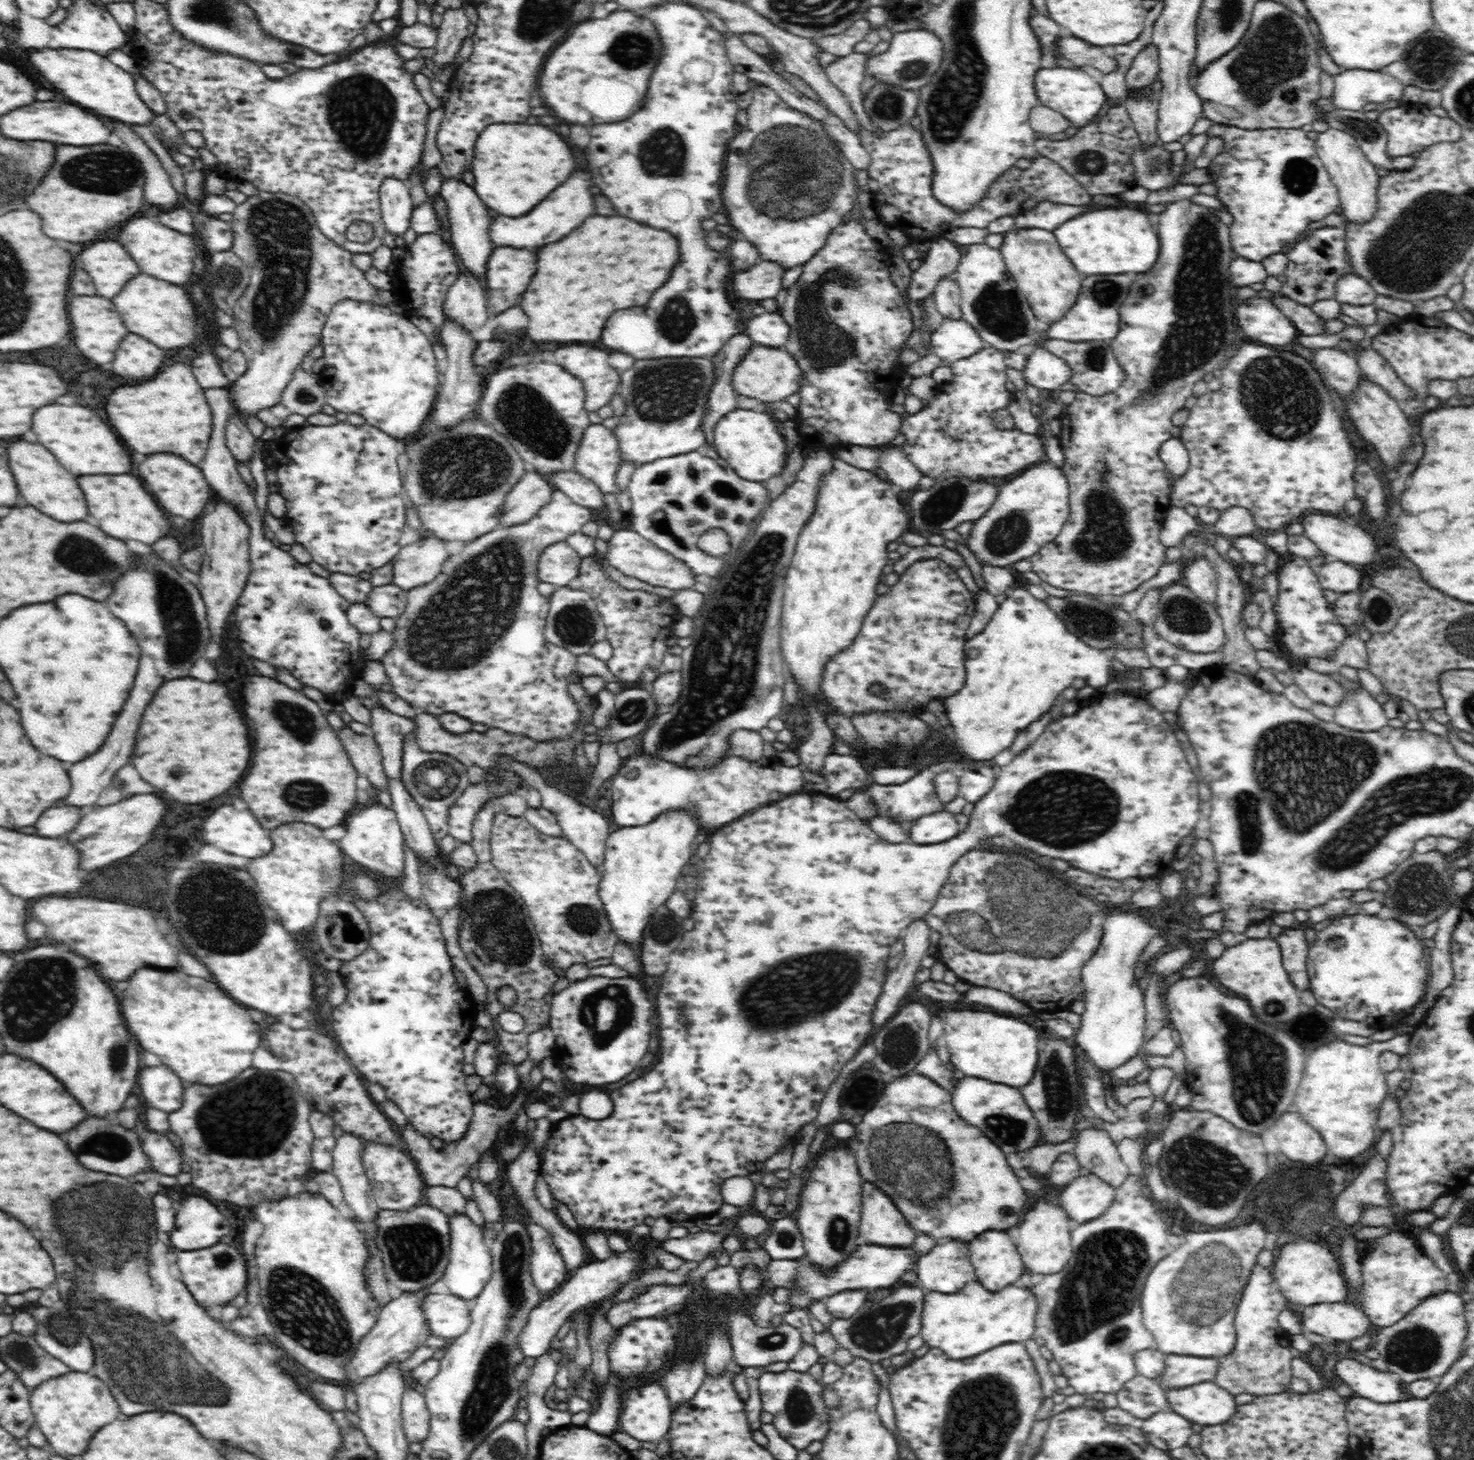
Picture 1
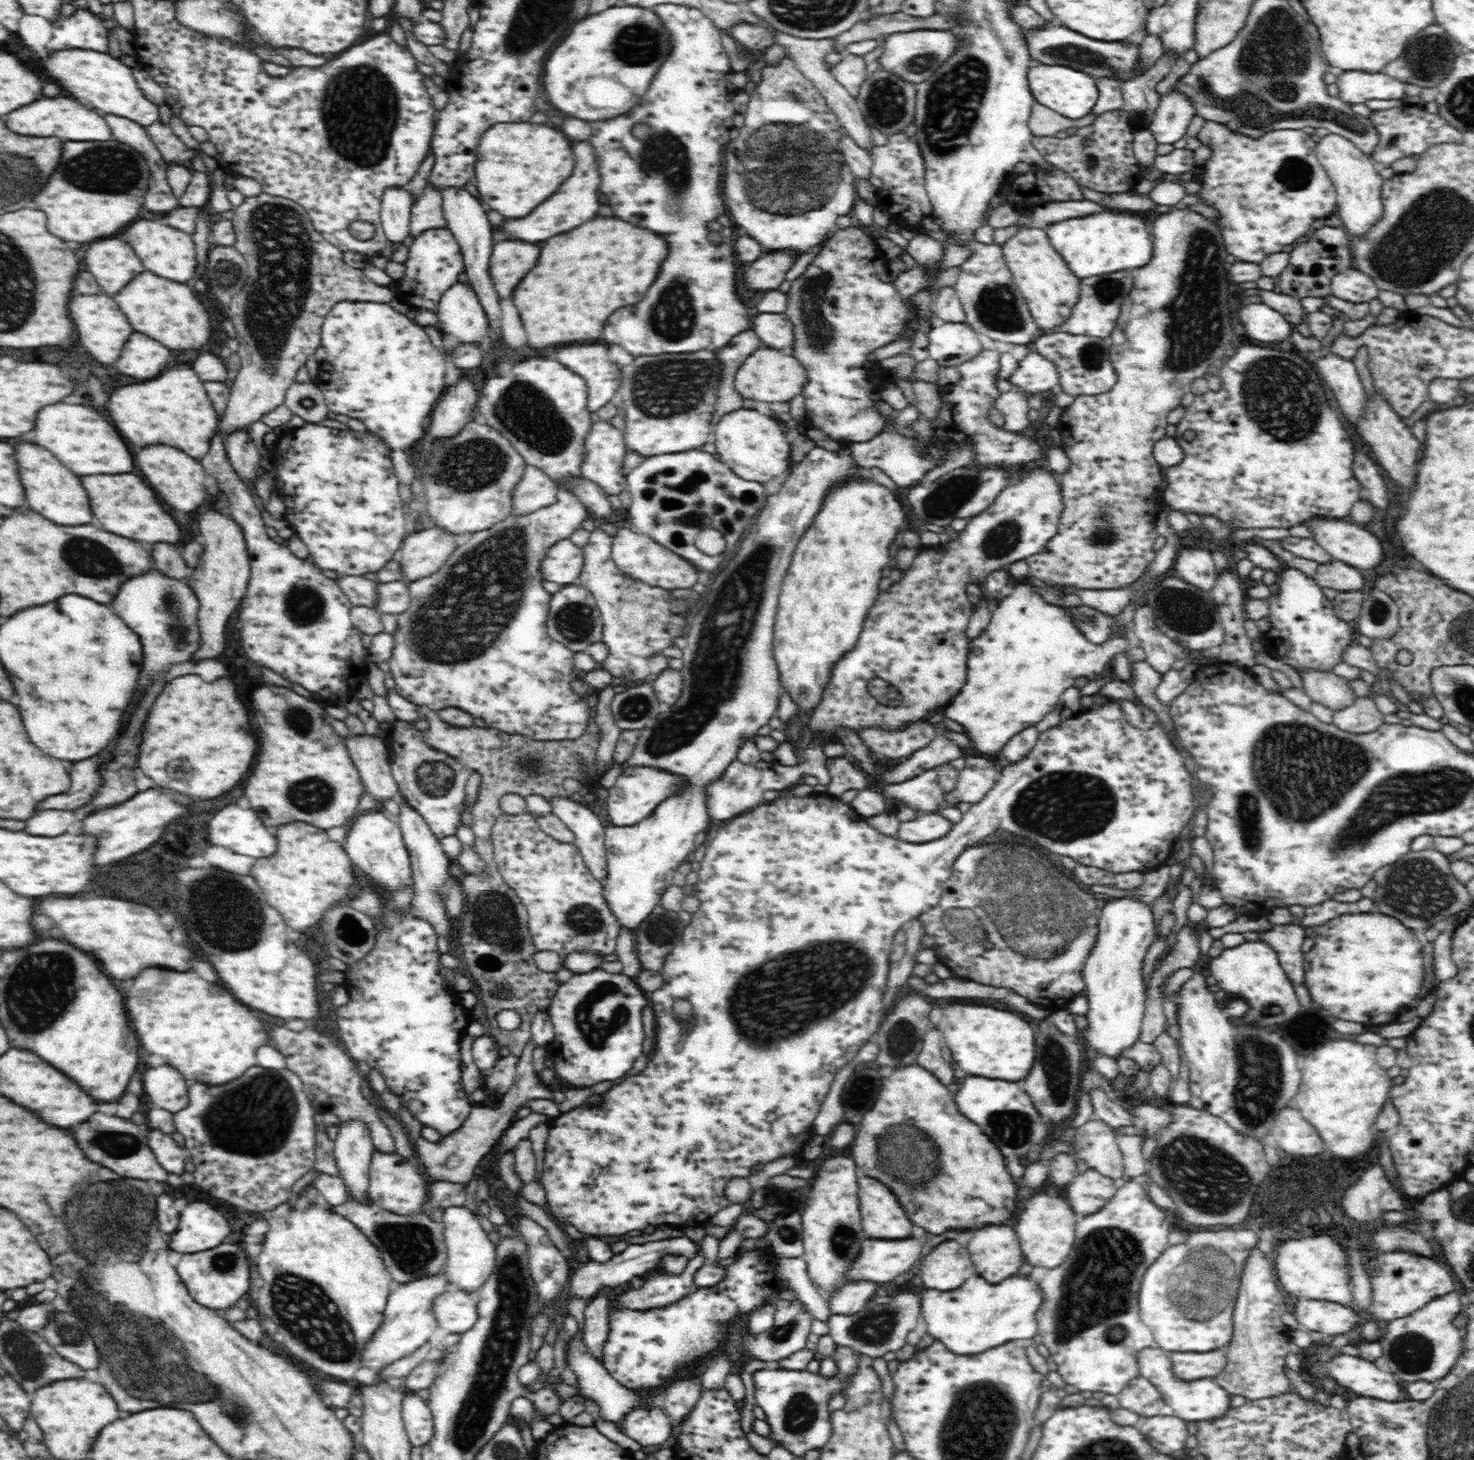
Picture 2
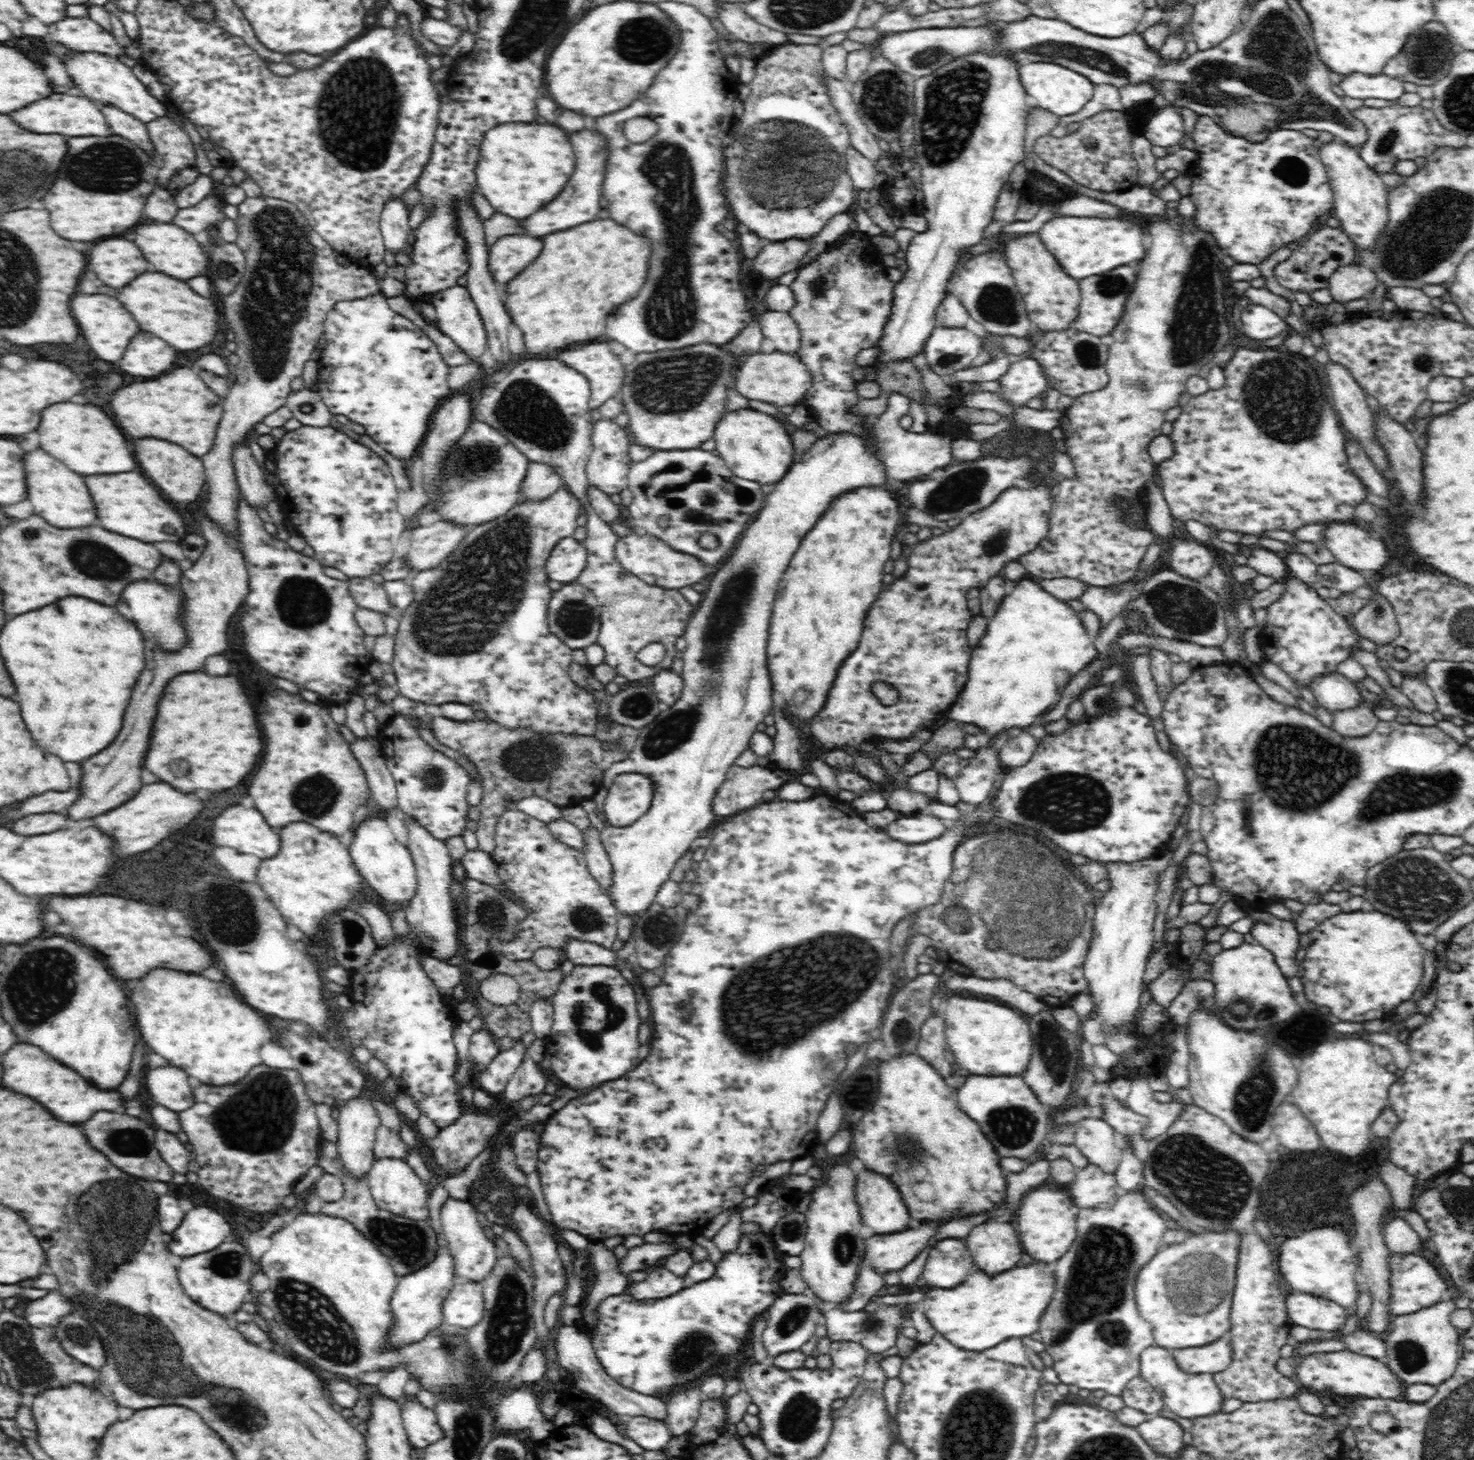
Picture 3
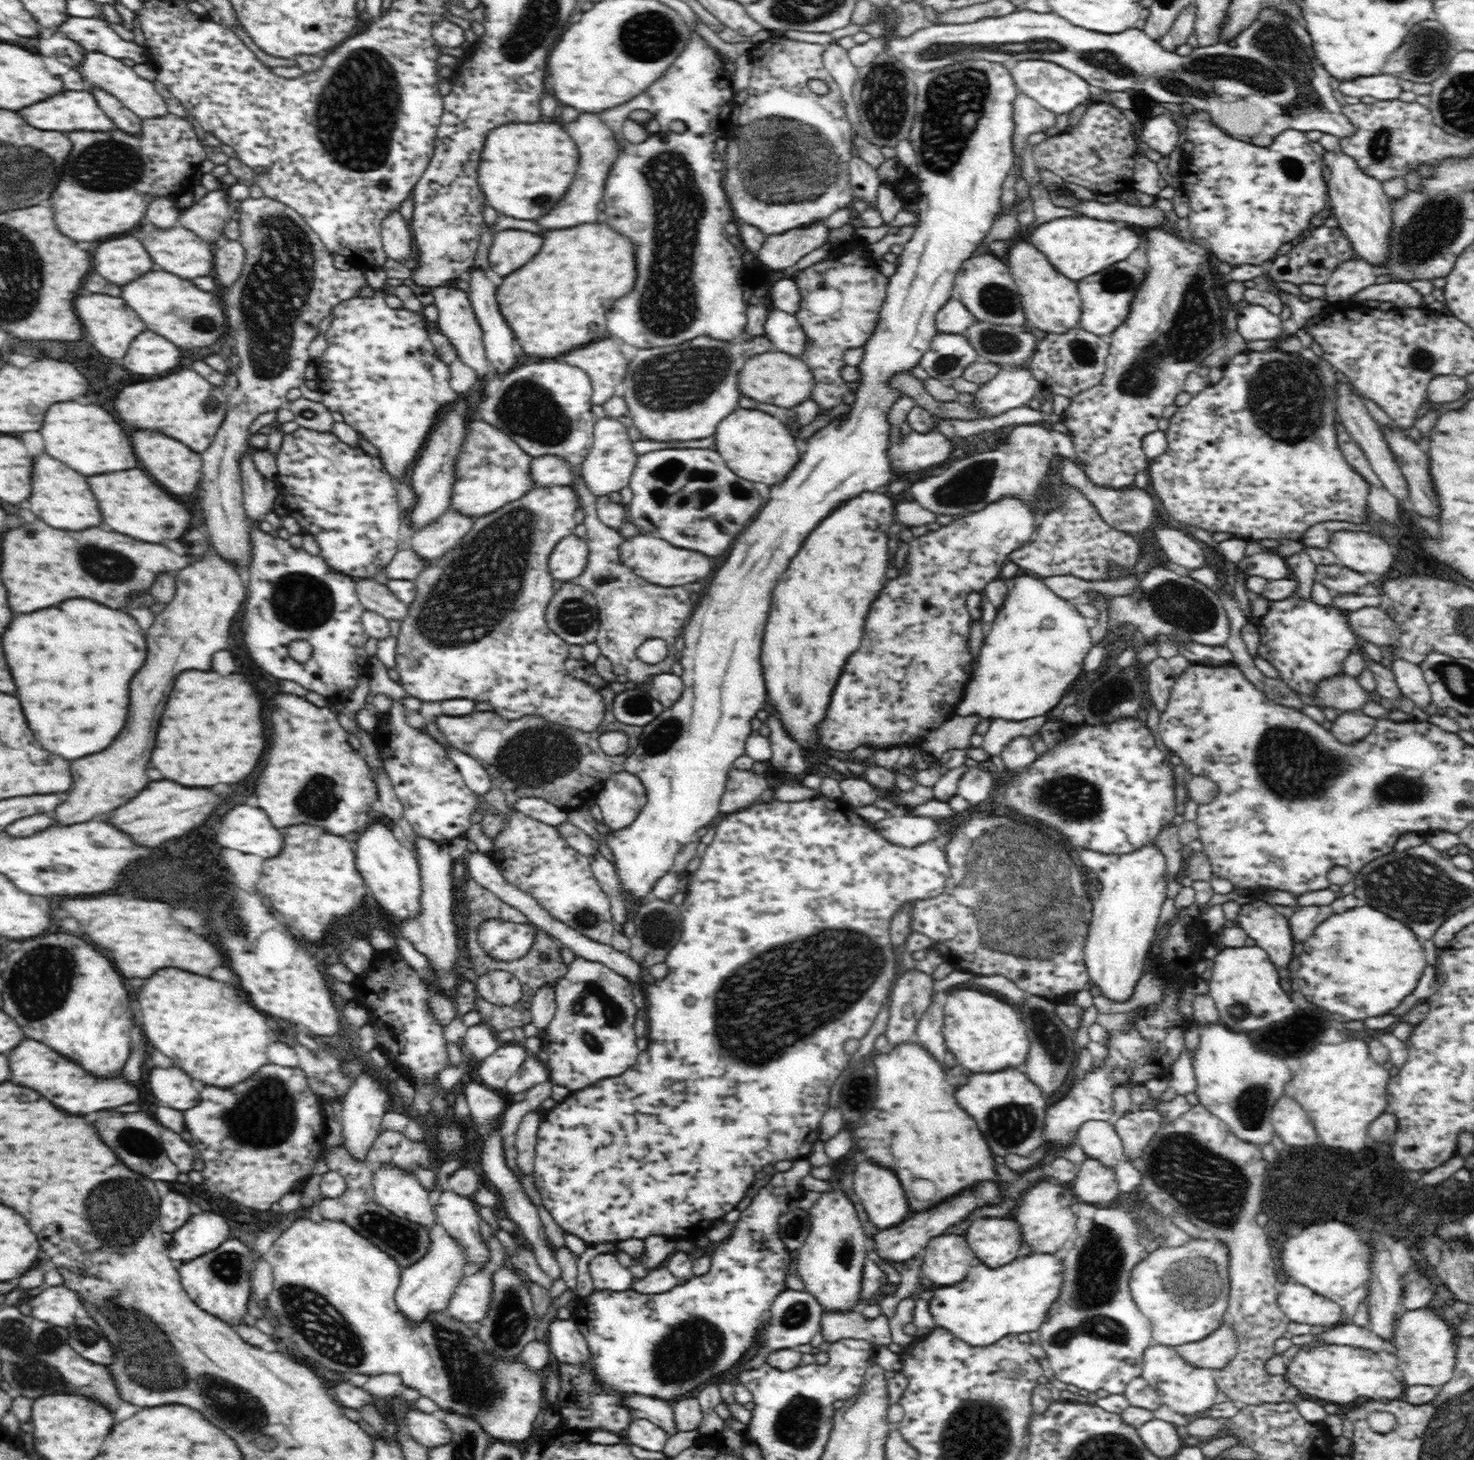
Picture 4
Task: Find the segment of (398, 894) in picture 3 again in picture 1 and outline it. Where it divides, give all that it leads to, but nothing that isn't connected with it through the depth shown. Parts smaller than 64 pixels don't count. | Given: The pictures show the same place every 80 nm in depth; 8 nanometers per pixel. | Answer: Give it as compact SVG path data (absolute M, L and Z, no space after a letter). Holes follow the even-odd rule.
M373 799L361 812L351 811L343 822L346 834L338 840L338 846L342 848L348 858L358 862L368 871L379 873L392 880L401 881L404 878L404 835L397 821L396 813L386 808L376 799Z

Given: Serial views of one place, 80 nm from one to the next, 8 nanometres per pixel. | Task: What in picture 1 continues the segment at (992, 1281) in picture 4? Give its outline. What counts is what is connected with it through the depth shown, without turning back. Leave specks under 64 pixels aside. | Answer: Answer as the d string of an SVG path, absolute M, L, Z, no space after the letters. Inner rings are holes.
M977 1281L966 1284L957 1294L944 1295L940 1292L926 1292L923 1314L921 1318L921 1333L923 1343L932 1351L944 1353L950 1361L972 1359L975 1355L983 1354L1001 1344L1012 1342L1024 1343L1034 1336L1036 1299L1028 1289L1012 1286L1004 1291L988 1293Z

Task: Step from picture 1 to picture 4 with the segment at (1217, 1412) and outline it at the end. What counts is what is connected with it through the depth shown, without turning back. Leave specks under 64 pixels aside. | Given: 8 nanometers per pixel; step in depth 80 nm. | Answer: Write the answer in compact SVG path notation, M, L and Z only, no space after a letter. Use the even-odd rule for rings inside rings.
M1154 1343L1145 1348L1141 1377L1158 1391L1163 1404L1187 1418L1210 1411L1222 1399L1215 1381L1215 1372L1190 1367L1178 1357L1173 1347Z

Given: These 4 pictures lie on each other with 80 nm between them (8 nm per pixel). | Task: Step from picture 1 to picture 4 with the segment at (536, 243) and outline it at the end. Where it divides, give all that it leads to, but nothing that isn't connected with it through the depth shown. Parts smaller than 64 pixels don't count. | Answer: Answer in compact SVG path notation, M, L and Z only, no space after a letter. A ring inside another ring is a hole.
M582 116L576 124L566 126L566 130L572 136L572 142L576 144L580 154L578 168L576 168L574 182L568 186L568 192L562 196L562 200L550 212L546 212L546 216L534 220L542 230L564 230L586 222L596 222L598 204L602 200L604 182L608 178L608 168L616 158L616 144L612 132L596 116Z

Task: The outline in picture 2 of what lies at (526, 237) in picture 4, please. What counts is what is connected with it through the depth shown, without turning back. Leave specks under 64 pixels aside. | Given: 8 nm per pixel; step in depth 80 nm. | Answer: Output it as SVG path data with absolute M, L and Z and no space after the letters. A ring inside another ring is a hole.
M495 243L490 257L490 279L500 300L510 300L514 290L536 266L540 250L534 244Z

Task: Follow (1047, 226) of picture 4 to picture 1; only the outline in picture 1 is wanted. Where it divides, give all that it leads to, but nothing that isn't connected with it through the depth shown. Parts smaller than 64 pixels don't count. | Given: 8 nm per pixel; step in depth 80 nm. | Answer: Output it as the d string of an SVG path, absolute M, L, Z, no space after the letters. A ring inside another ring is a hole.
M1143 205L1134 208L1105 207L1088 210L1060 224L1054 235L1078 272L1088 274L1144 274L1152 270L1160 256L1160 235Z

